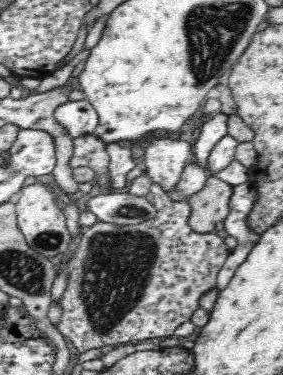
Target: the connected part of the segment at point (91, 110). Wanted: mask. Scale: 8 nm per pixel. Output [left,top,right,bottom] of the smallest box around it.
[54,100,99,139]

